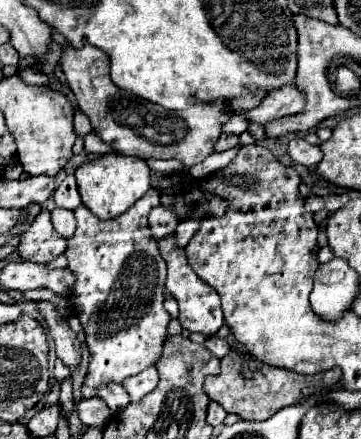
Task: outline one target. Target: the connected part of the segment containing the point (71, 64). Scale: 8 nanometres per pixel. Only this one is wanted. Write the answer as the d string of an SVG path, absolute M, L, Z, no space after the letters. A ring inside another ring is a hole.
M84 45L82 49L66 49L60 65L70 89L76 95L78 107L92 121L94 133L106 145L110 145L116 155L138 159L178 159L188 169L214 153L214 143L222 133L222 125L230 119L226 99L196 99L184 111L166 111L142 97L116 89L108 77L108 57L104 57L104 53L92 45Z

